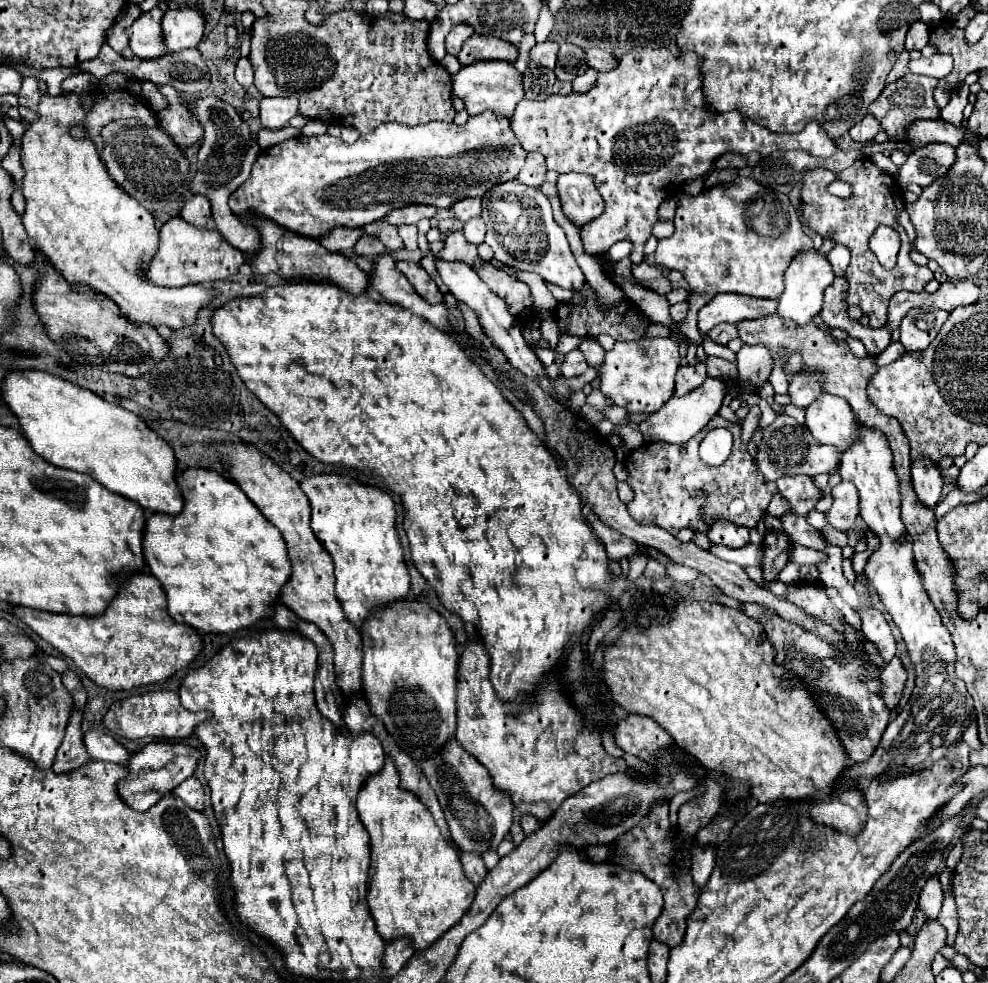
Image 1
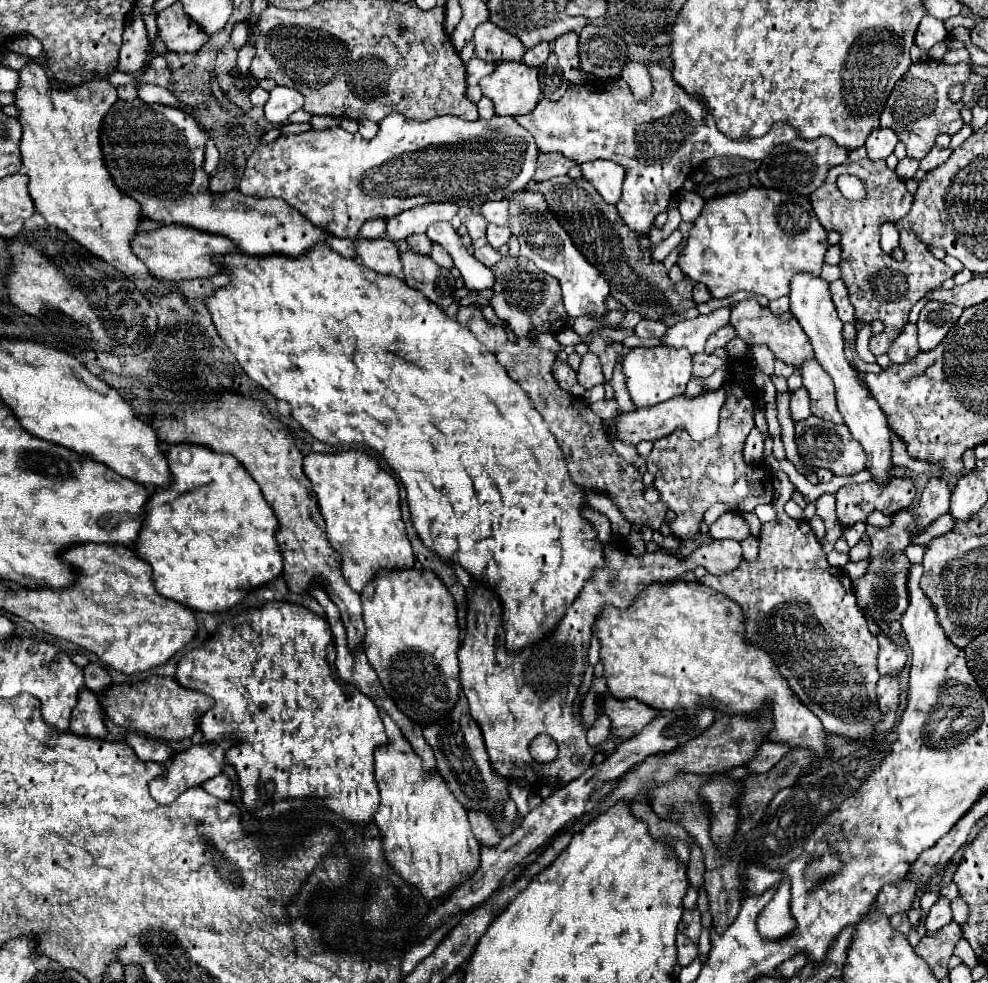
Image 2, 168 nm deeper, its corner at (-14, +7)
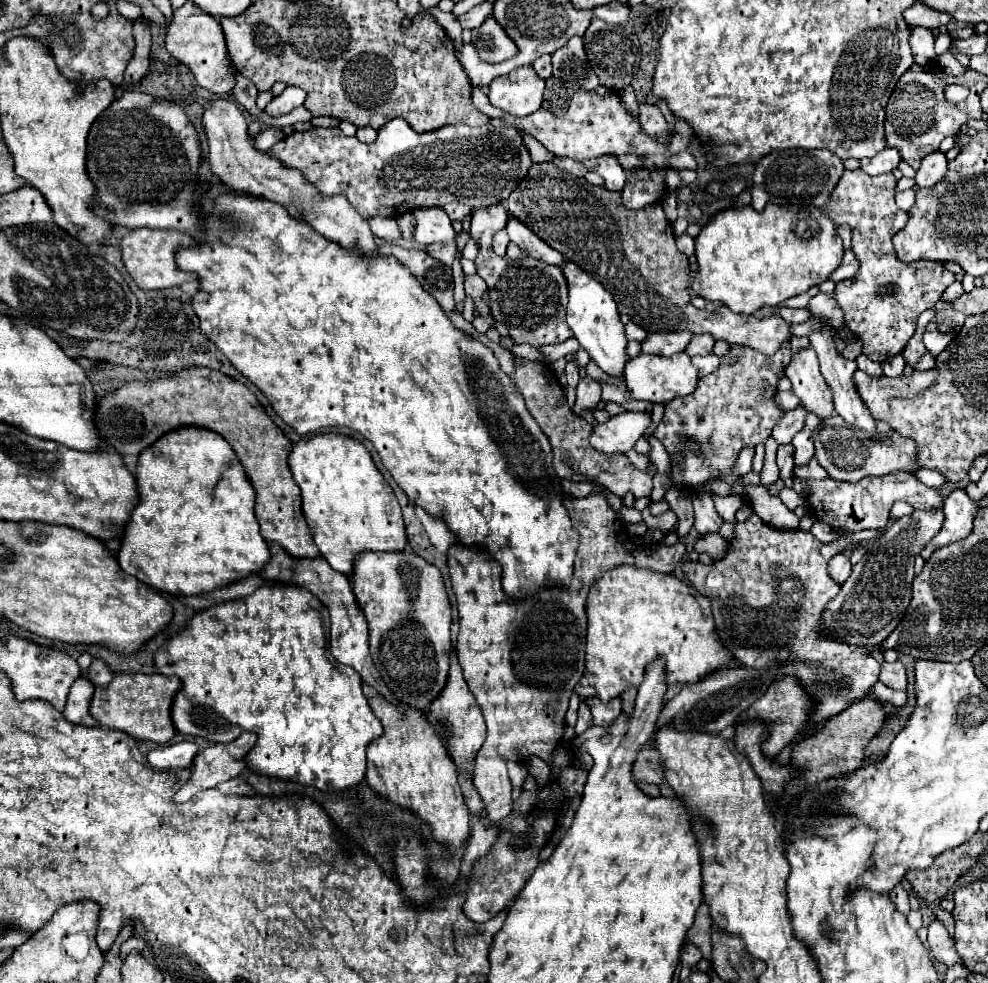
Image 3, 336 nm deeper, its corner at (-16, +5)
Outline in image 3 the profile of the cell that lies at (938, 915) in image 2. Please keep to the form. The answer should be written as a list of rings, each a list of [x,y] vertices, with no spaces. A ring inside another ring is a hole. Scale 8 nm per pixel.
[[[934,919],[928,925],[928,947],[930,947],[930,953],[934,953],[934,957],[938,961],[946,963],[948,967],[952,967],[954,963],[960,961],[960,955],[956,953],[952,939],[948,939],[946,927],[938,919]]]

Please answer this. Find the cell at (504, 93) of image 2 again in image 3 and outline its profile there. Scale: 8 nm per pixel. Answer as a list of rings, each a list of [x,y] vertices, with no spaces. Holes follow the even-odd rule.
[[[528,65],[514,69],[504,77],[496,77],[490,83],[488,99],[494,107],[526,117],[542,107],[542,93],[544,93],[544,79]]]

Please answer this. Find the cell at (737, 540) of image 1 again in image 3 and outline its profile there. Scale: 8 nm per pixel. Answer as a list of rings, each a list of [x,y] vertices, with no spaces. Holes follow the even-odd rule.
[[[708,493],[696,495],[694,497],[694,529],[700,535],[718,533],[722,523],[724,523],[724,519],[718,515],[712,497]]]

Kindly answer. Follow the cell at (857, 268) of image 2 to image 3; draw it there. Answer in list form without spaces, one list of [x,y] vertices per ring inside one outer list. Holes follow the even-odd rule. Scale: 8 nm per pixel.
[[[846,169],[832,191],[832,197],[822,207],[836,225],[846,223],[852,229],[852,251],[860,269],[852,279],[836,283],[834,297],[844,309],[846,325],[864,341],[864,353],[876,363],[902,353],[916,329],[918,315],[934,307],[942,293],[956,281],[954,273],[944,269],[938,261],[902,263],[896,257],[892,235],[908,221],[908,213],[898,209],[894,195],[896,177],[892,173],[868,177],[862,169]]]

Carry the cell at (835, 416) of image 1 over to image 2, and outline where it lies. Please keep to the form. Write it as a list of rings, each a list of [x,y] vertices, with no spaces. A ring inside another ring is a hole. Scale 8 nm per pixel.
[[[806,359],[800,365],[800,377],[802,385],[810,395],[810,411],[816,417],[822,417],[832,423],[844,423],[842,415],[838,415],[836,399],[834,399],[834,383],[830,383],[830,377],[814,363],[814,359]]]

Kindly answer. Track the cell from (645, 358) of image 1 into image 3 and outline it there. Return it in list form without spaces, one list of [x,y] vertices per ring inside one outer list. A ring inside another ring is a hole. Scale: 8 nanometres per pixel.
[[[640,353],[632,361],[628,361],[628,369],[624,371],[624,381],[634,399],[652,401],[652,403],[668,403],[676,397],[690,395],[696,389],[698,369],[692,365],[692,359],[686,353],[676,353],[672,357]]]

